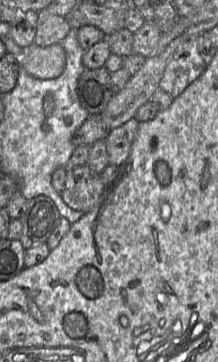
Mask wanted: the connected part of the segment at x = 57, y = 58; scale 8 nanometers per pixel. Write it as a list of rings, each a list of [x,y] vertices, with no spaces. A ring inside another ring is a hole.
[[[34,43],[23,48],[20,65],[38,79],[59,77],[66,65],[66,52],[60,43],[41,47]]]

